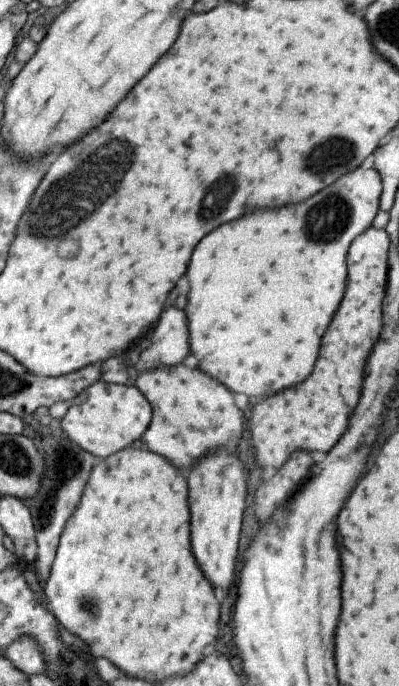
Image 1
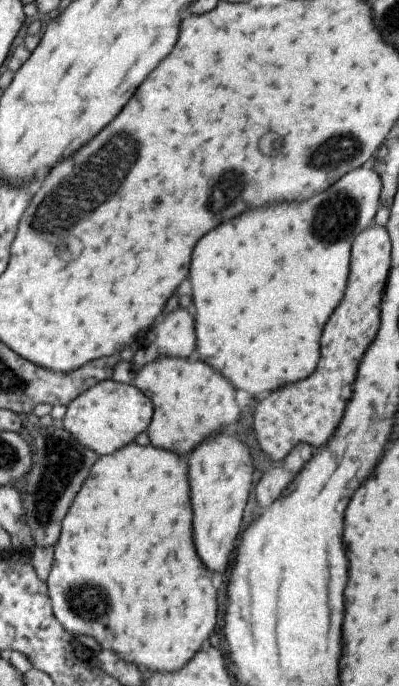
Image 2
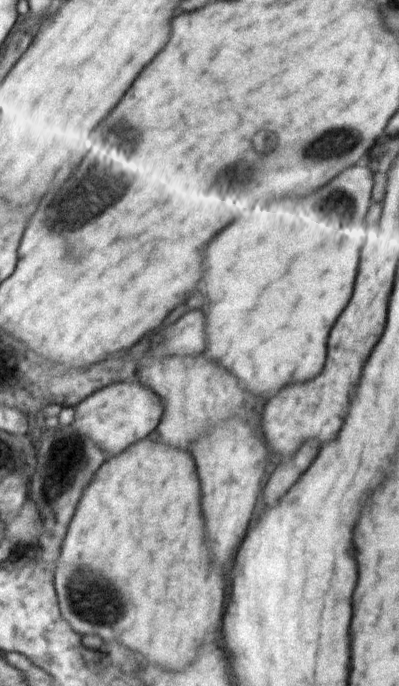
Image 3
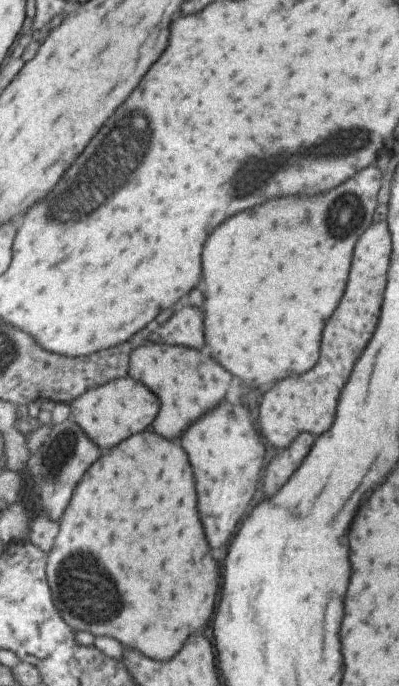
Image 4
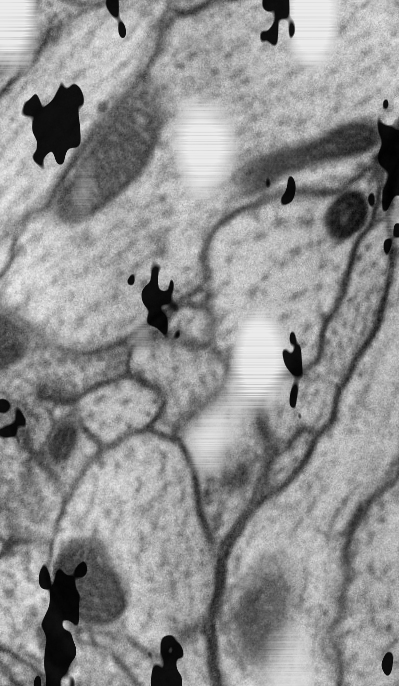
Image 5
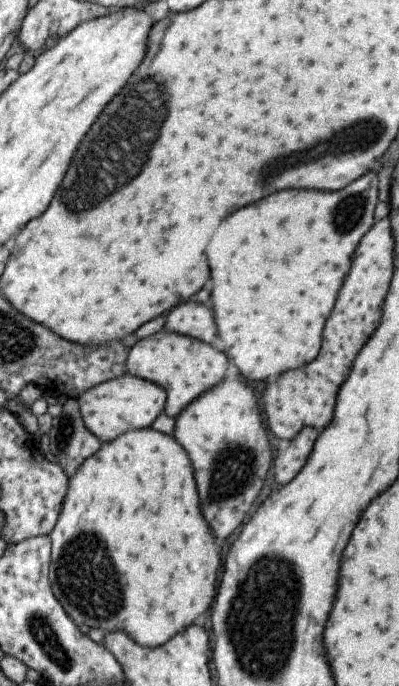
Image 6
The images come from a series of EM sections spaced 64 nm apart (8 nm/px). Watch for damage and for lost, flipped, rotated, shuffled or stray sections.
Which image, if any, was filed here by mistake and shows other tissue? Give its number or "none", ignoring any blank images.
none

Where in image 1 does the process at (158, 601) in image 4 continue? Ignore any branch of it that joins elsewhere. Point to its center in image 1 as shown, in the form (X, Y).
(122, 580)

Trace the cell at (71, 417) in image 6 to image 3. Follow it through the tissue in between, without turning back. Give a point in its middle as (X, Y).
(66, 461)

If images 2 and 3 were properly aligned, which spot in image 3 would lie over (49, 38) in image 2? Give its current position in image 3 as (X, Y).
(42, 36)

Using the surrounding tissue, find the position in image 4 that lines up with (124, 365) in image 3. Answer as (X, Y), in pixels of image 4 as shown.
(117, 363)

